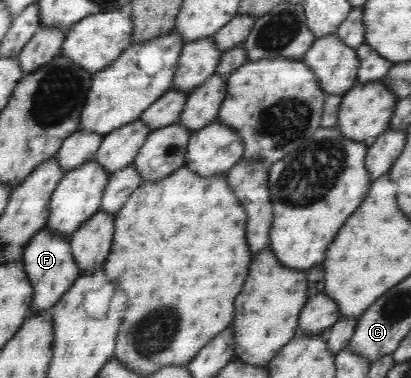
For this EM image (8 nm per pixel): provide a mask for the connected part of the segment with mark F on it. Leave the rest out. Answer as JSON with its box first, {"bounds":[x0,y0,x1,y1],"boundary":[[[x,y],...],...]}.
{"bounds":[22,226,80,316],"boundary":[[[45,226],[23,248],[22,262],[27,278],[29,278],[29,285],[33,290],[30,313],[47,316],[53,306],[57,304],[57,300],[61,299],[61,296],[69,290],[75,282],[75,278],[80,274],[77,262],[73,260],[73,254],[71,254],[69,239],[61,234],[53,234],[53,230],[49,230],[49,226]]]}

